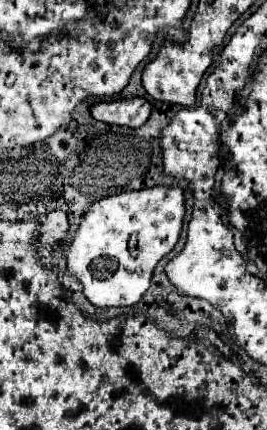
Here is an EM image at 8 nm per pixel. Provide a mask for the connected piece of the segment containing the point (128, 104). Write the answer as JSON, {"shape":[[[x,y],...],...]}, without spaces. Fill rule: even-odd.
{"shape":[[[123,98],[123,100],[93,104],[89,112],[95,120],[101,120],[105,124],[139,128],[149,118],[151,104],[145,98]]]}

